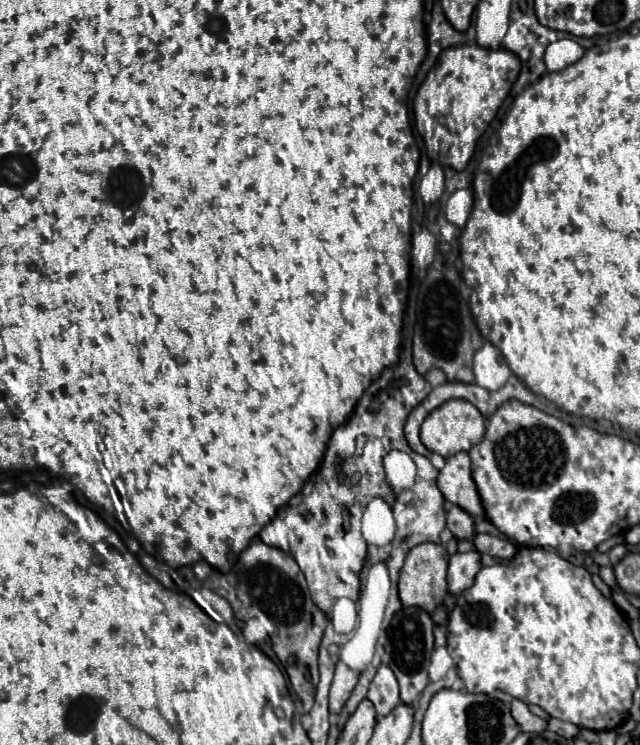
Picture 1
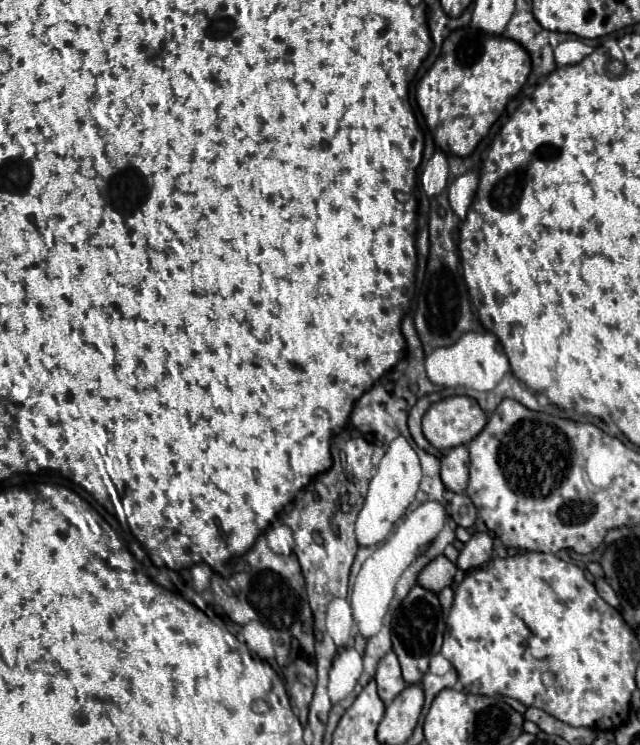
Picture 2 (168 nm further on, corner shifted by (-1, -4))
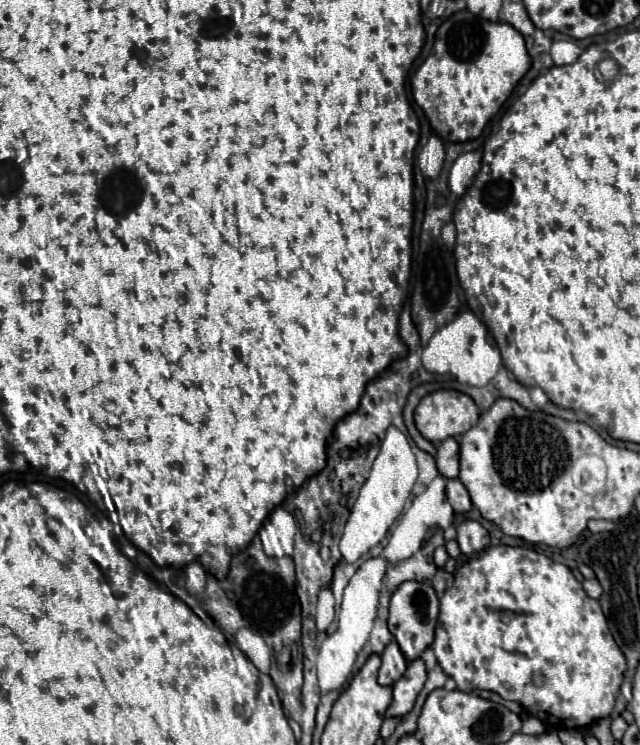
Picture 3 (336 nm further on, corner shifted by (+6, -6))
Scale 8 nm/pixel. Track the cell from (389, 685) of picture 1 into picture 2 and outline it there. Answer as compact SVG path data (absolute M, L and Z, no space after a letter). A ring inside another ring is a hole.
M393 651L379 661L375 683L377 683L377 693L385 705L391 703L405 689L405 681L401 679L401 667Z

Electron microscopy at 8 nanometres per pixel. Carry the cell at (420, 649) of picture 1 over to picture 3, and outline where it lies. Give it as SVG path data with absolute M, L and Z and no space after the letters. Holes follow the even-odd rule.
M404 581L390 599L388 629L400 645L400 651L408 661L414 661L434 641L434 627L438 619L438 597L434 589L422 581Z

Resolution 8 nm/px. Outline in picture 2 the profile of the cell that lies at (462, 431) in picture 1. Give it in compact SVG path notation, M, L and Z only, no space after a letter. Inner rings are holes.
M447 397L433 403L423 415L423 435L427 441L443 449L467 445L485 427L487 417L471 397Z

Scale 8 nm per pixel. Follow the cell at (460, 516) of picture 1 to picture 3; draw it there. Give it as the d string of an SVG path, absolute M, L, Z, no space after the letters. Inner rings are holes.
M448 479L446 497L448 497L448 503L454 507L456 513L466 513L472 507L468 489L464 487L464 483L460 483L460 479Z

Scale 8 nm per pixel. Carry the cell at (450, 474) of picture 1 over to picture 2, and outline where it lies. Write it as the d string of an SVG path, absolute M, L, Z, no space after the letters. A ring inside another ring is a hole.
M453 447L441 459L441 481L453 493L465 493L469 481L469 453L467 447Z

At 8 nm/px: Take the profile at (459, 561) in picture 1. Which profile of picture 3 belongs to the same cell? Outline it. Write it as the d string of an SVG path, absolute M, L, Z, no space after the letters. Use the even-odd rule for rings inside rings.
M464 519L458 525L458 539L456 541L458 541L462 553L472 555L472 553L478 553L490 545L490 535L478 521Z

